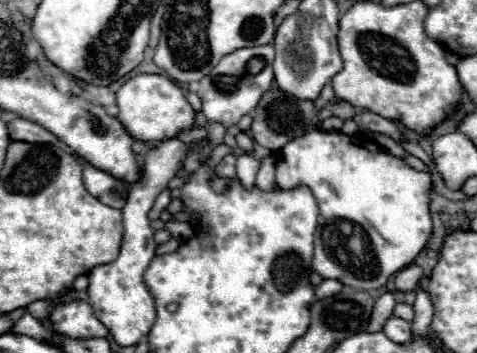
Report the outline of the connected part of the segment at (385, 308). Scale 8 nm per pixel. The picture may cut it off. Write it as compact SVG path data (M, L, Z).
M385 292L383 296L379 296L375 302L375 308L373 308L367 332L381 332L385 320L389 316L393 316L393 308L395 308L395 298L391 292Z

